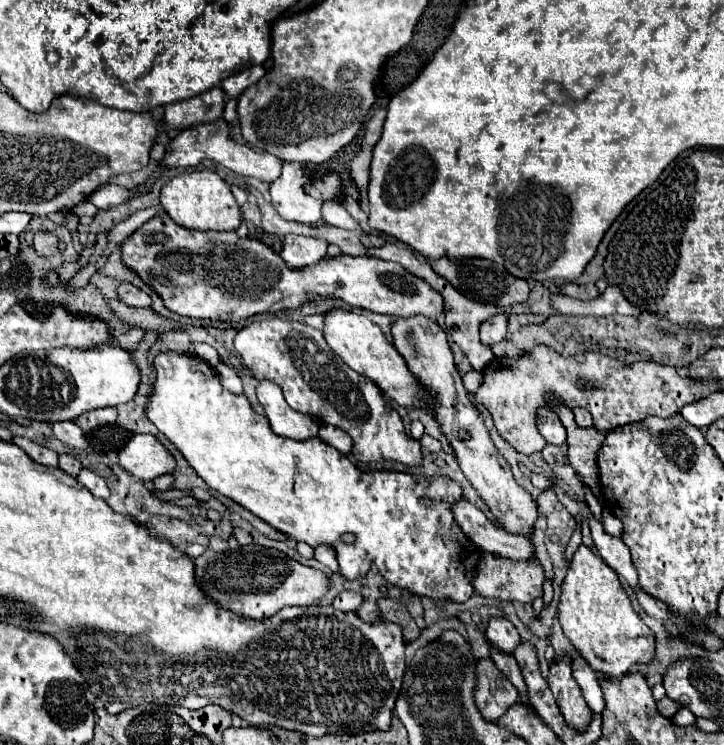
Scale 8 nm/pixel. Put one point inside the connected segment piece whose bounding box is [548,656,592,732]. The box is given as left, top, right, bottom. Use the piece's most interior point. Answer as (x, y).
(577, 715)

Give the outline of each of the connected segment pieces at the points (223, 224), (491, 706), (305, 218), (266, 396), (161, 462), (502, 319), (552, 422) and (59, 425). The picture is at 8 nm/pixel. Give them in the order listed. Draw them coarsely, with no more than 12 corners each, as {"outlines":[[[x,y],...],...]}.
{"outlines":[[[214,170],[172,178],[160,194],[176,224],[236,230],[242,210]],[[492,658],[476,662],[474,700],[486,722],[518,702]],[[286,162],[272,182],[272,204],[284,220],[318,224],[322,202],[302,190],[300,164]],[[272,382],[258,384],[272,430],[278,436],[308,440],[320,424],[292,410]],[[152,434],[134,436],[118,458],[140,480],[172,474],[174,456]],[[494,316],[480,326],[480,340],[494,346],[506,338],[508,316]],[[540,408],[538,432],[548,444],[566,442],[556,412]],[[54,422],[58,440],[88,450],[84,430],[74,422]]]}

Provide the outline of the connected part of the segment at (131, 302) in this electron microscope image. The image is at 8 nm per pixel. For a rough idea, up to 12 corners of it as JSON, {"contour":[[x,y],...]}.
{"contour":[[122,282],[118,300],[128,306],[148,308],[150,296],[144,290]]}

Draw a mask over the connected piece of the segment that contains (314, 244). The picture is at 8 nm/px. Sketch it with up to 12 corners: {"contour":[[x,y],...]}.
{"contour":[[290,234],[280,256],[302,270],[326,256],[324,240]]}

